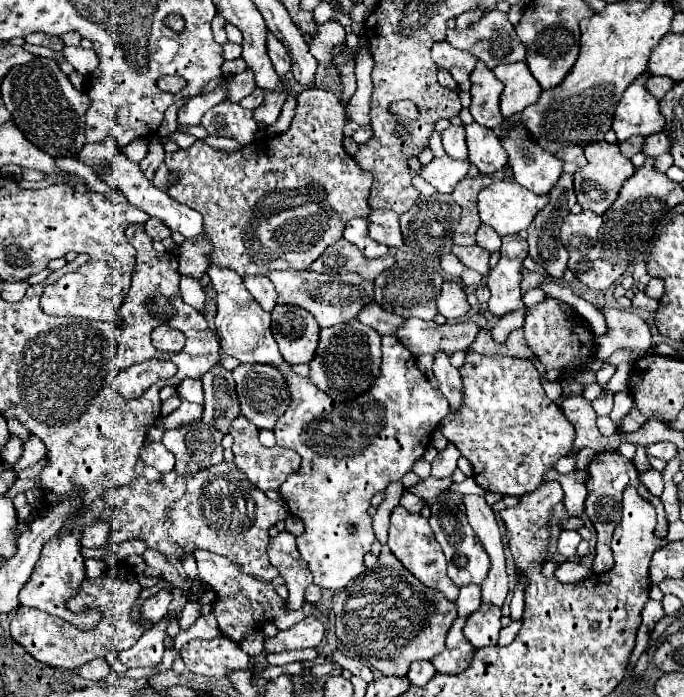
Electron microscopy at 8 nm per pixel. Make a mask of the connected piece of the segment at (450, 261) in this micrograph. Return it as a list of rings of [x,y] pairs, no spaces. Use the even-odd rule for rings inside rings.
[[[446,254],[446,256],[442,258],[442,270],[444,270],[446,274],[450,274],[450,276],[458,278],[458,276],[464,272],[464,264],[460,264],[460,262],[456,260],[456,256]]]

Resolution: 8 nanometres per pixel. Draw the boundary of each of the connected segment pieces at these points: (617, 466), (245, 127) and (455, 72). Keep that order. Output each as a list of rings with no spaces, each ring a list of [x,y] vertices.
[[[602,452],[602,454],[596,454],[594,460],[590,462],[588,466],[588,498],[586,498],[586,512],[598,532],[598,544],[596,544],[596,558],[594,558],[594,566],[592,570],[596,574],[604,574],[608,570],[612,570],[614,566],[614,560],[612,560],[612,550],[610,550],[610,542],[612,542],[612,532],[616,528],[616,524],[620,522],[620,516],[622,516],[622,492],[628,488],[628,486],[634,486],[640,496],[644,496],[644,500],[650,500],[654,504],[657,513],[657,524],[655,527],[655,535],[658,538],[666,538],[668,534],[668,522],[666,522],[666,512],[664,512],[664,506],[662,506],[662,500],[658,496],[652,496],[648,492],[648,488],[640,482],[638,478],[638,470],[634,466],[632,460],[628,460],[626,456],[622,456],[620,452]]]
[[[228,100],[208,110],[202,116],[202,126],[208,130],[210,136],[234,138],[242,146],[248,146],[254,140],[254,132],[258,130],[258,124],[254,122],[252,112]]]
[[[442,40],[440,44],[432,46],[432,60],[440,70],[448,70],[452,78],[458,82],[462,92],[470,90],[470,72],[474,68],[474,56],[468,56],[468,52],[456,50],[450,42]]]

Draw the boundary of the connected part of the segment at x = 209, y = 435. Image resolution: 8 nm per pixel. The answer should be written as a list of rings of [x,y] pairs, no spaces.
[[[198,424],[170,430],[164,434],[162,444],[176,456],[176,472],[200,472],[222,458],[222,436],[218,432],[196,432]]]

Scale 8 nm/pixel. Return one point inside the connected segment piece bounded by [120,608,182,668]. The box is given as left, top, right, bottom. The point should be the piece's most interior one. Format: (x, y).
(148, 651)

